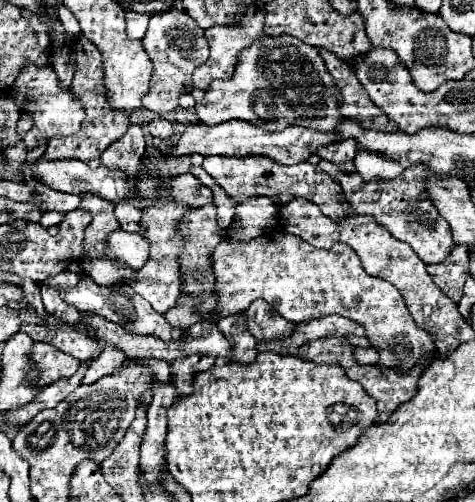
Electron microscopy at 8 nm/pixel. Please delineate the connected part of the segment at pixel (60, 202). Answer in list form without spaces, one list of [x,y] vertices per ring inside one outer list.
[[[39,185],[37,187],[39,193],[41,193],[41,199],[43,203],[47,203],[47,207],[51,211],[61,211],[61,213],[69,213],[69,211],[75,211],[81,203],[81,199],[78,195],[61,193],[59,191],[53,191],[45,185]]]

